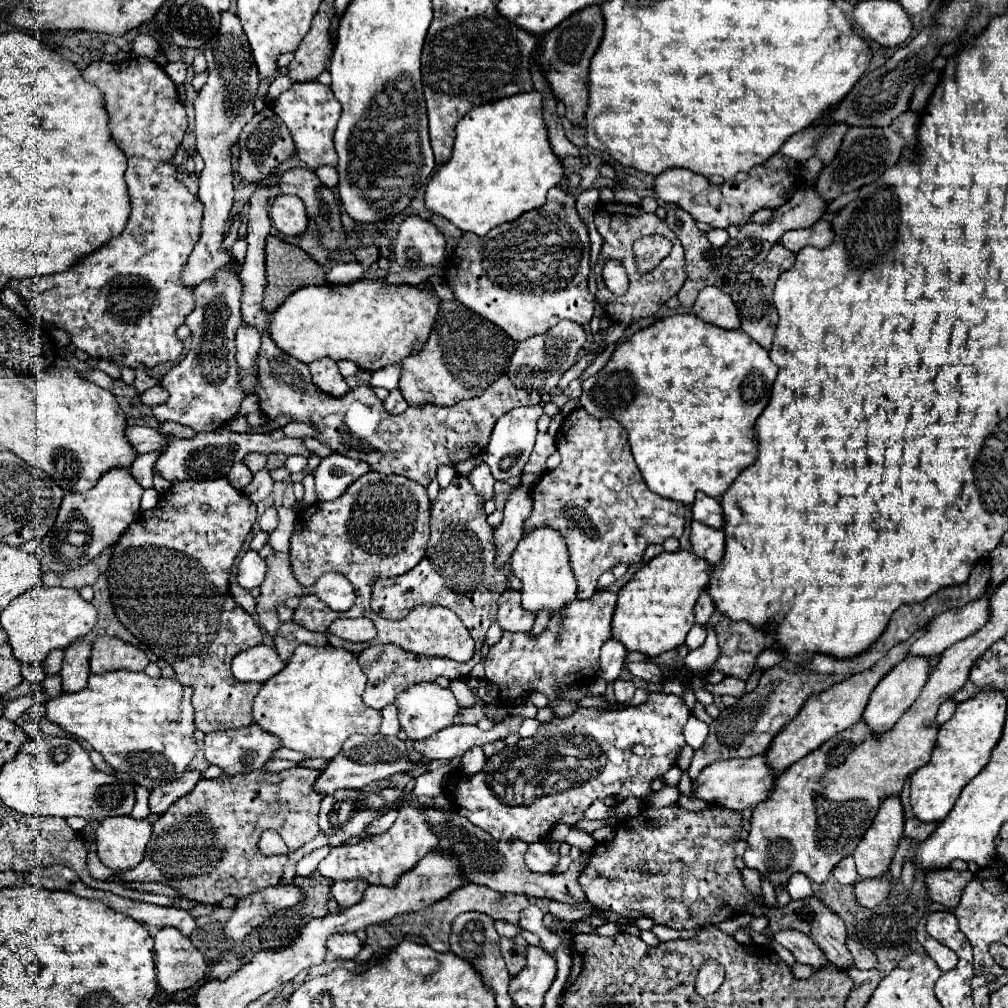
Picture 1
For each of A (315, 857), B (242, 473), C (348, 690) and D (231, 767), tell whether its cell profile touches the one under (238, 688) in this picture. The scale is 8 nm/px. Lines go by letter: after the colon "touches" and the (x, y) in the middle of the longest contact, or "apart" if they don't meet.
A: apart
B: touches (233, 486)
C: touches (252, 704)
D: touches (230, 728)

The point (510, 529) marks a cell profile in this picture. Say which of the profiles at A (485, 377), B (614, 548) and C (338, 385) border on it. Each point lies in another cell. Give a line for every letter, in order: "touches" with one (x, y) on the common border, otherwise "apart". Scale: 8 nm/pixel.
A: apart
B: touches (531, 511)
C: apart

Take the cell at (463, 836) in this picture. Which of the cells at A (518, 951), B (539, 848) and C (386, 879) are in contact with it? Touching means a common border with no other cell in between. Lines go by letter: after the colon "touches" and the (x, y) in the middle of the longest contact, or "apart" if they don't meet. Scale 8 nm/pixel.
A: apart
B: touches (532, 870)
C: touches (432, 827)

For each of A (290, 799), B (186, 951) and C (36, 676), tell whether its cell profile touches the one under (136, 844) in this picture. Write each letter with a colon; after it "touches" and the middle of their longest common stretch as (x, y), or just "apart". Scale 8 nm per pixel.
A: touches (144, 853)
B: apart
C: apart

